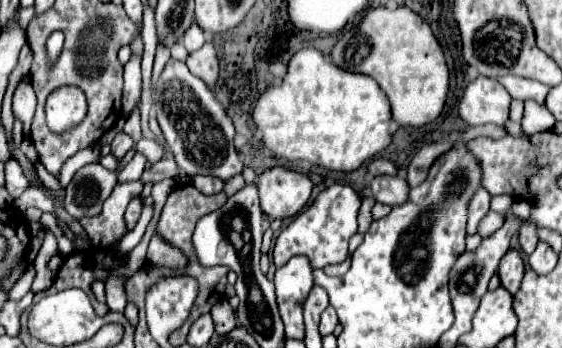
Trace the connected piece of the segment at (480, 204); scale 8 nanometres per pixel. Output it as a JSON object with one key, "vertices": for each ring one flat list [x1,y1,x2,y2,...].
{"vertices":[[479,188,469,204,469,220,467,220,467,234,469,236,477,234,477,226,487,216,489,204,491,204,491,194,485,192,485,188]]}

